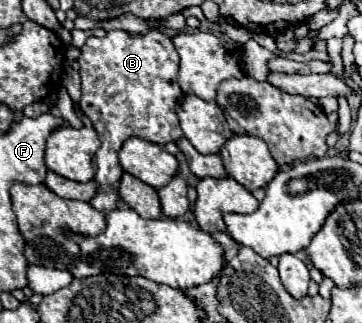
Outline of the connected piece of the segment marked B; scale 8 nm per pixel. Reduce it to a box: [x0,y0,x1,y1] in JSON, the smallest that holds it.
[80,30,182,212]

